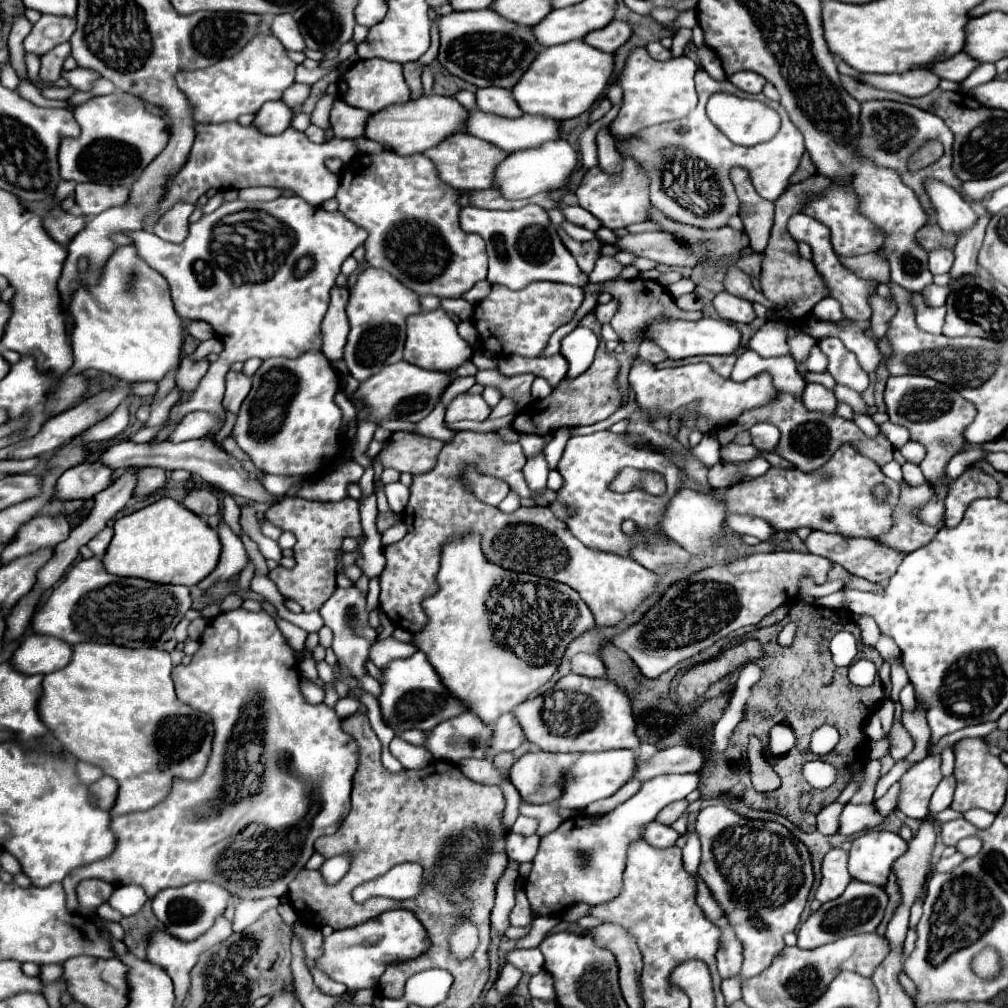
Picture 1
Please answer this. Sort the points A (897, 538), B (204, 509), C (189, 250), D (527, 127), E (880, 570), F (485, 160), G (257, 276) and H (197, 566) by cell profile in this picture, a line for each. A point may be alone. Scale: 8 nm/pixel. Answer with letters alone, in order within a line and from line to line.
A
B
C G
D
E
F
H

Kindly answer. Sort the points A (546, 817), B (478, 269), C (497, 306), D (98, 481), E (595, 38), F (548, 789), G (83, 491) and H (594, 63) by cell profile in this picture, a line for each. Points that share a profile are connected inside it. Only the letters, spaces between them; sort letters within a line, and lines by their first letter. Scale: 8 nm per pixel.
A
B
C
D G
E
F
H

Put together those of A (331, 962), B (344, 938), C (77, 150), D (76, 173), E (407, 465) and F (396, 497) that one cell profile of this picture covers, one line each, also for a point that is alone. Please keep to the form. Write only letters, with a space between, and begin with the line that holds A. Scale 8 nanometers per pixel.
A B
C D
E
F

